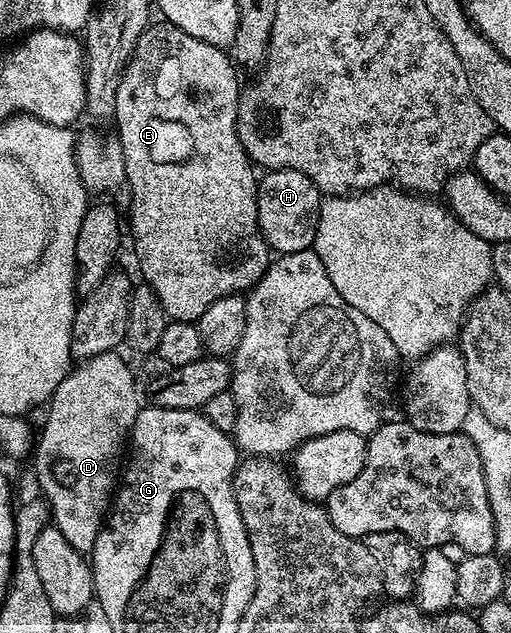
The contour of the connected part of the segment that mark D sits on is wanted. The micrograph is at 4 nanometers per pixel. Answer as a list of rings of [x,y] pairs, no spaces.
[[[119,351],[103,352],[89,360],[81,360],[69,371],[68,377],[60,383],[58,390],[54,390],[52,399],[46,405],[48,411],[48,421],[44,424],[44,429],[39,429],[38,439],[34,444],[34,457],[36,456],[36,480],[40,483],[42,496],[47,501],[51,512],[51,523],[58,530],[62,530],[62,536],[79,552],[91,553],[94,542],[98,538],[101,528],[104,526],[105,519],[110,511],[110,505],[114,499],[114,489],[118,484],[118,469],[121,467],[122,460],[119,460],[120,451],[125,451],[126,441],[129,439],[132,427],[136,421],[136,415],[141,410],[142,401],[136,397],[136,380],[132,377],[132,368],[120,357]]]

